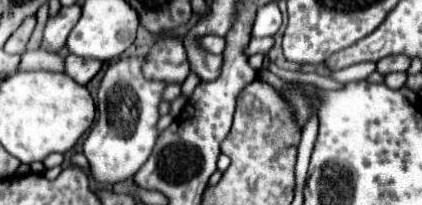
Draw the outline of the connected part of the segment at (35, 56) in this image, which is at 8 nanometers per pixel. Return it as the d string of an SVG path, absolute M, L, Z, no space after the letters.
M43 49L25 53L21 57L21 71L31 71L31 69L43 69L43 71L55 71L55 73L65 73L65 61L57 53L45 53Z

